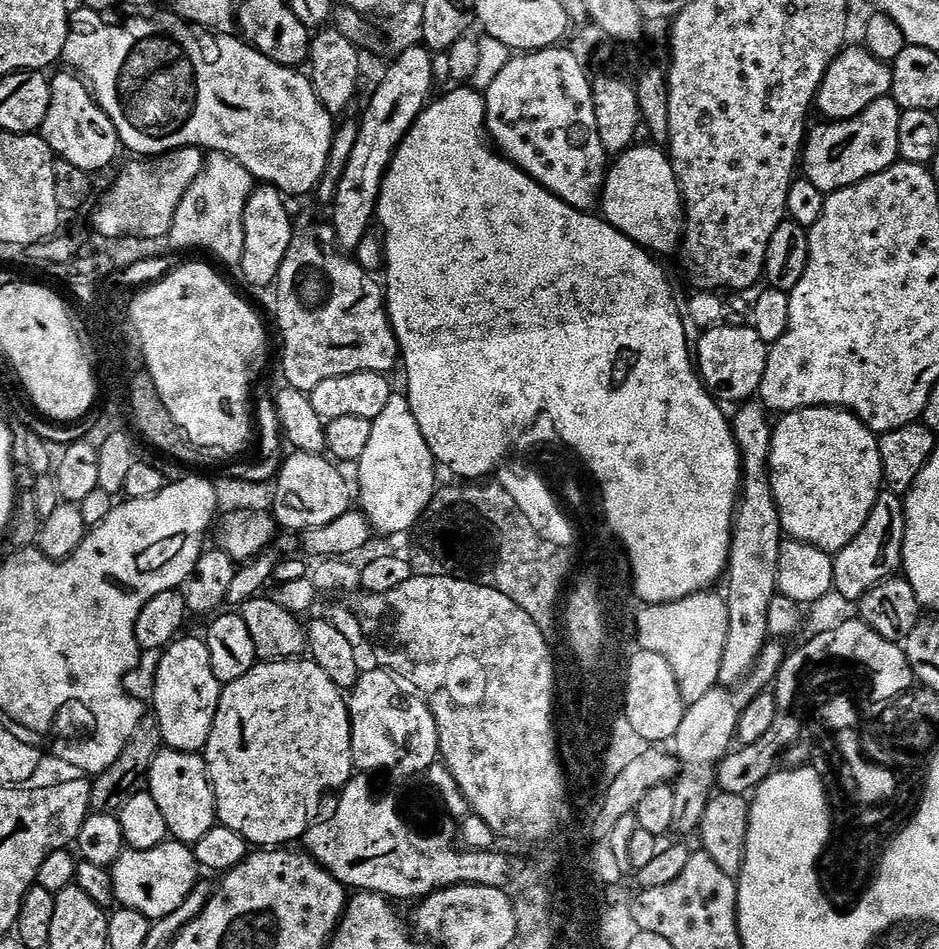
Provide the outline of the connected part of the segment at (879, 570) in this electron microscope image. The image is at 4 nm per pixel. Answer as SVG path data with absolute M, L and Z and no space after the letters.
M881 491L874 502L874 510L866 518L862 530L850 538L842 551L835 553L834 591L844 600L858 602L873 587L889 579L901 567L904 559L904 501L897 493Z

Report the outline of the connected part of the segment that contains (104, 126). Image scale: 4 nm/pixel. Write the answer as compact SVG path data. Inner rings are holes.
M63 71L51 77L50 110L46 110L39 135L44 137L60 160L70 162L70 166L78 166L78 170L83 172L97 174L115 162L116 151L121 151L122 145L114 130L114 122L110 122L100 109L100 103L90 95L89 85L82 82L75 71Z

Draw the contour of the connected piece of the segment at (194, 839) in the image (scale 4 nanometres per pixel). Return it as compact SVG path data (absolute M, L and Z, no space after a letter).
M157 751L148 771L147 791L152 793L162 818L166 818L169 837L181 844L195 846L206 830L217 827L216 795L208 779L208 763L199 752Z

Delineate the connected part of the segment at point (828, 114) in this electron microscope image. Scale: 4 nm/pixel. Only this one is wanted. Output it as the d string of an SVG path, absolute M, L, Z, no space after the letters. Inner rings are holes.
M846 46L826 70L816 92L815 111L820 111L825 121L849 120L862 114L875 100L889 95L892 90L892 65L887 60L880 60L874 53L863 46Z

